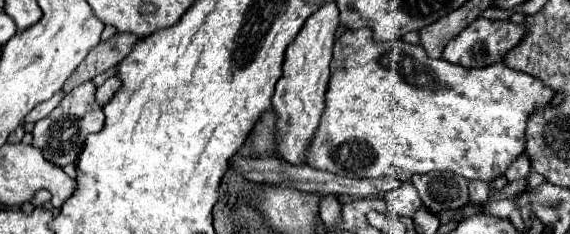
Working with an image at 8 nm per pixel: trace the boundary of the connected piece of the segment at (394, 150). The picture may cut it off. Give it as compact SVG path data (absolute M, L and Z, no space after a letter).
M347 29L337 41L335 41L335 49L333 49L333 61L331 61L331 79L327 85L327 93L325 93L325 109L319 121L319 127L309 143L307 155L305 155L305 163L313 169L321 169L321 171L329 171L335 175L345 175L345 177L359 177L359 179L379 179L385 175L397 177L401 183L409 181L413 175L417 173L431 173L431 171L453 171L457 175L463 175L467 179L481 179L481 181L491 181L497 175L503 175L505 169L517 159L517 155L523 153L523 145L525 145L525 117L541 107L547 105L553 99L553 91L543 85L537 77L515 71L511 67L507 67L505 63L493 63L487 67L479 67L479 69L465 69L463 65L453 65L445 59L431 59L425 49L421 49L421 45L411 45L405 41L389 41L389 43L379 43L373 39L371 29L357 29L351 31Z

